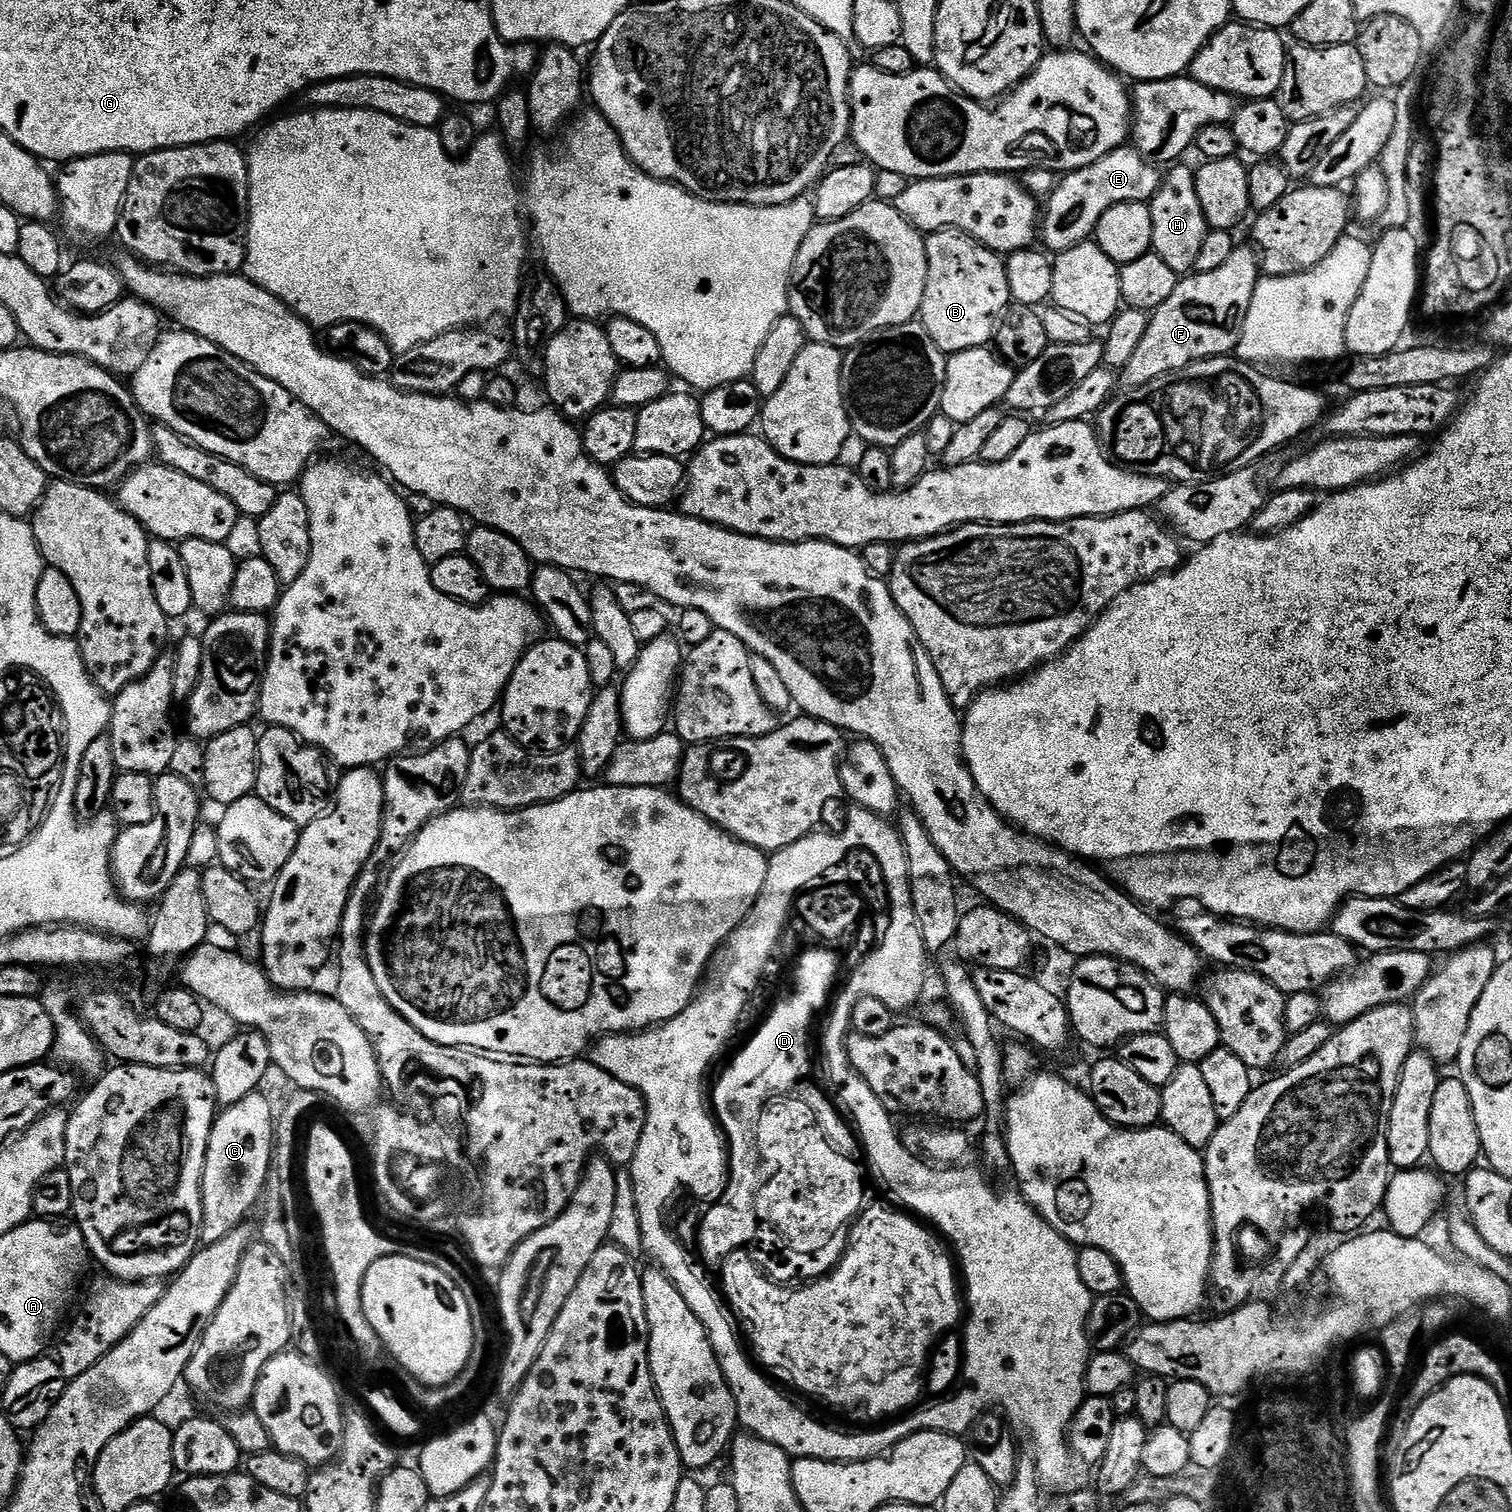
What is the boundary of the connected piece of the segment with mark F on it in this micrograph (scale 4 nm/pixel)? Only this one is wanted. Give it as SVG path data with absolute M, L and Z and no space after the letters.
M1237 246L1218 270L1193 271L1185 275L1174 294L1151 313L1146 334L1142 342L1138 342L1138 350L1134 350L1130 362L1126 362L1119 373L1119 383L1125 389L1146 386L1146 382L1182 370L1196 360L1224 358L1235 353L1240 330L1250 310L1250 298L1254 298L1256 283L1262 278L1261 261L1249 248Z

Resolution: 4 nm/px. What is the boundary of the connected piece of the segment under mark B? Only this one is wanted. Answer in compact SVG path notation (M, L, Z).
M955 230L931 233L924 245L928 269L918 320L926 334L945 354L991 345L1012 300L1005 261L974 237Z

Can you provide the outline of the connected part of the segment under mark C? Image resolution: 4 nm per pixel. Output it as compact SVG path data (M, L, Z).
M259 1091L252 1092L242 1102L223 1109L212 1124L204 1173L200 1183L204 1227L200 1238L204 1244L222 1242L228 1234L241 1227L244 1220L261 1203L267 1186L268 1172L274 1167L274 1119L269 1103Z

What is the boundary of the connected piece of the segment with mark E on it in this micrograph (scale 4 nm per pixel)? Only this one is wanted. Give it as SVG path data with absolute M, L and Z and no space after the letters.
M1132 146L1110 150L1110 154L1098 158L1098 162L1094 162L1085 168L1080 168L1077 172L1067 173L1057 183L1056 189L1047 197L1046 203L1048 205L1045 208L1043 205L1042 208L1042 223L1039 225L1038 232L1042 237L1042 244L1044 240L1045 246L1043 245L1043 247L1049 253L1059 254L1085 243L1095 233L1102 214L1106 214L1106 210L1110 210L1110 206L1118 206L1122 202L1138 202L1142 204L1151 201L1152 195L1160 189L1161 179L1161 169L1153 164L1151 160L1142 158L1142 154L1138 154L1135 147Z

